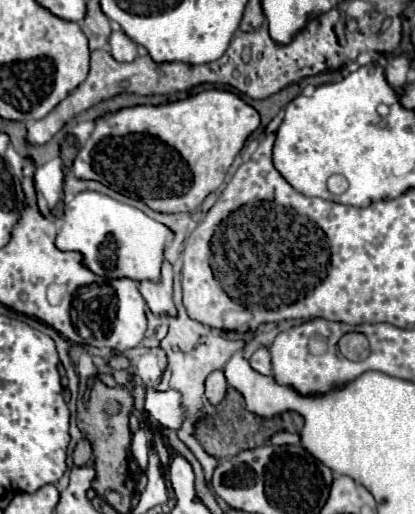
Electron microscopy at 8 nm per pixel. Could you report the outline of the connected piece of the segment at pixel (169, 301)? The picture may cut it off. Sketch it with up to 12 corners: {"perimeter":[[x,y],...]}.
{"perimeter":[[161,267],[157,283],[139,283],[149,309],[157,315],[175,315],[173,271]]}

